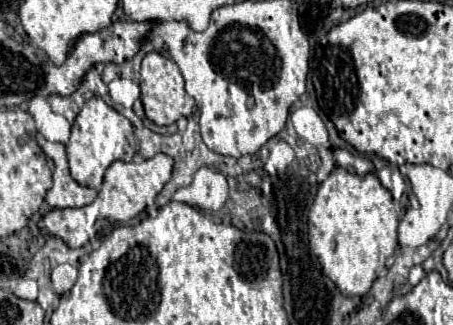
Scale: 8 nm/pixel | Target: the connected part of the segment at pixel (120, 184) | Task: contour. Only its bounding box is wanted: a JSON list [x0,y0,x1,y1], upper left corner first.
[37,154,173,248]

